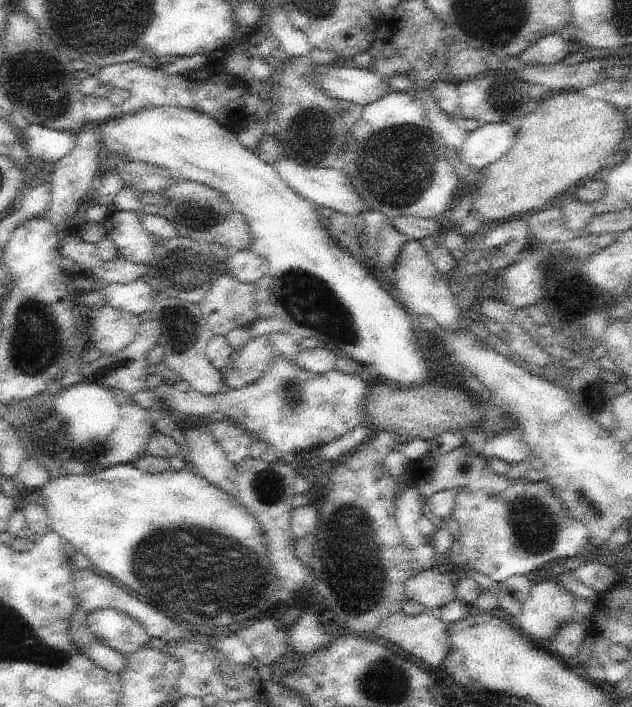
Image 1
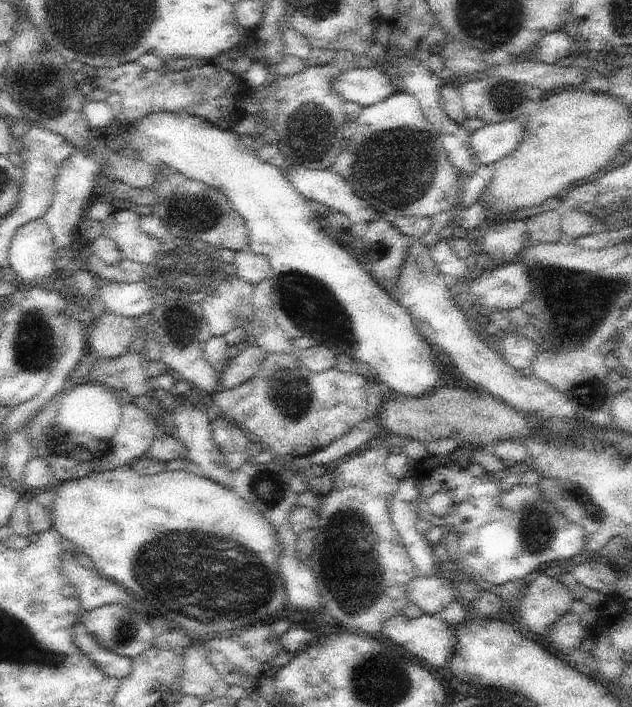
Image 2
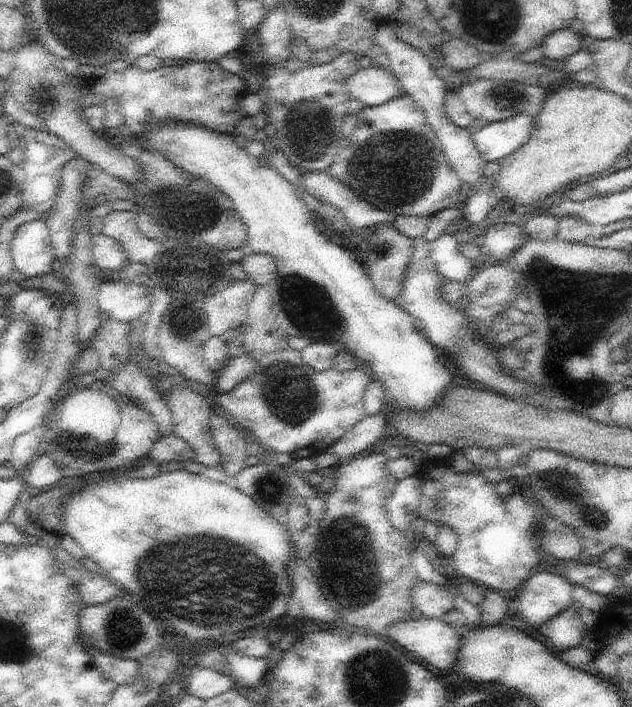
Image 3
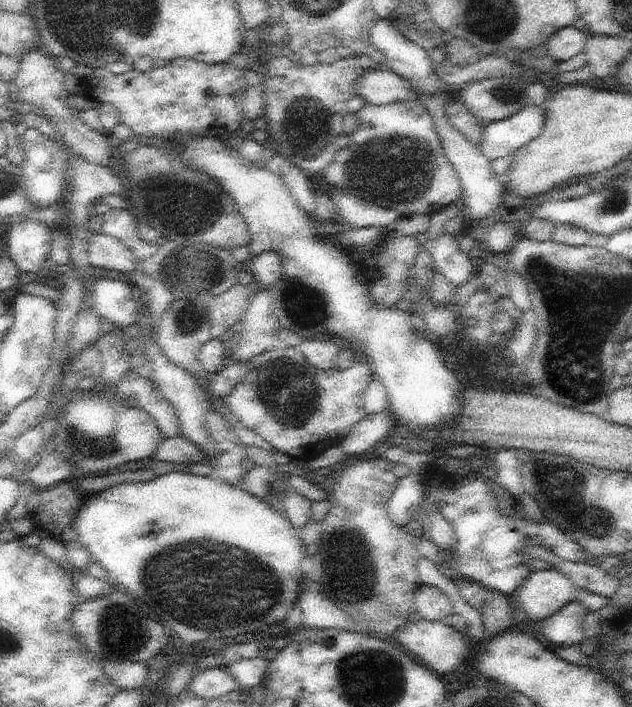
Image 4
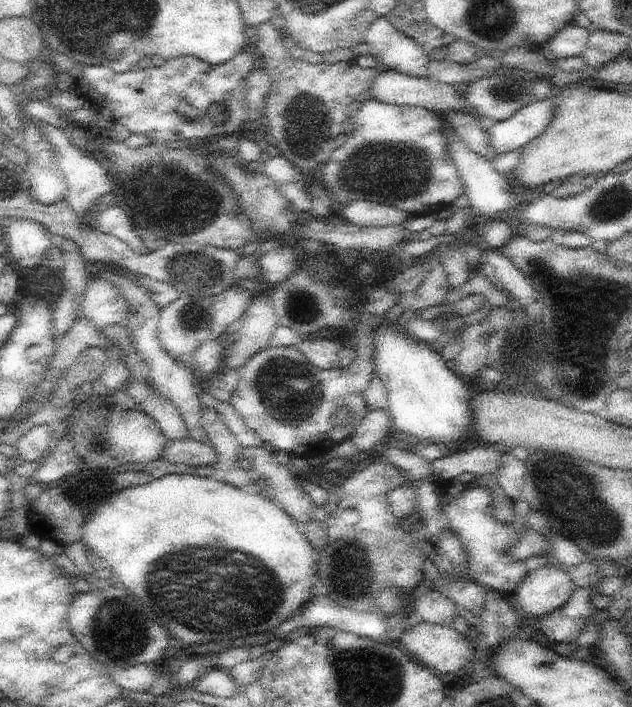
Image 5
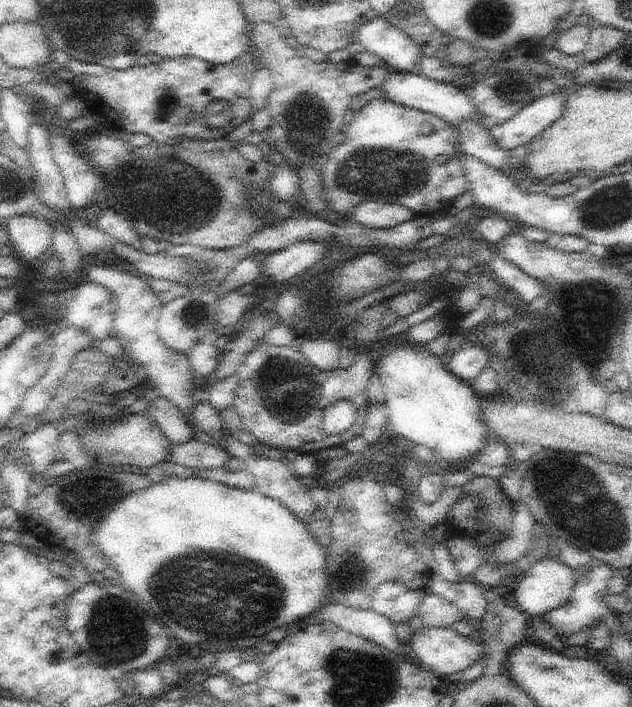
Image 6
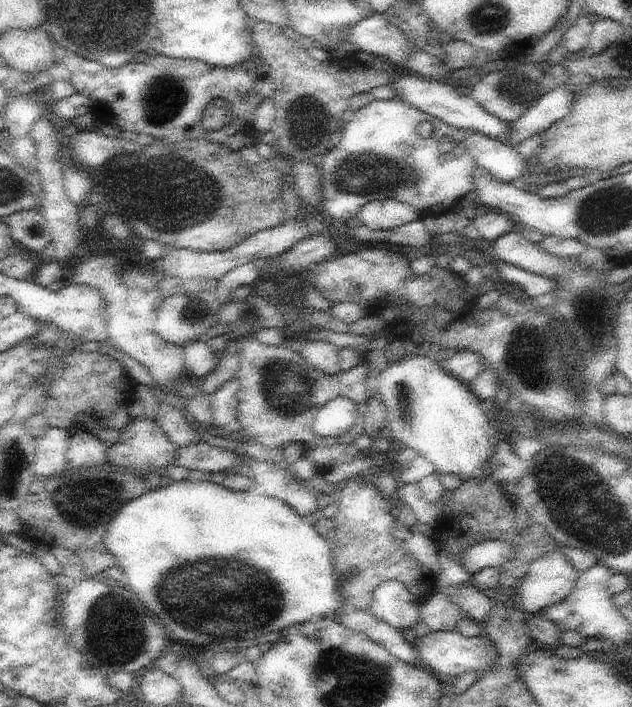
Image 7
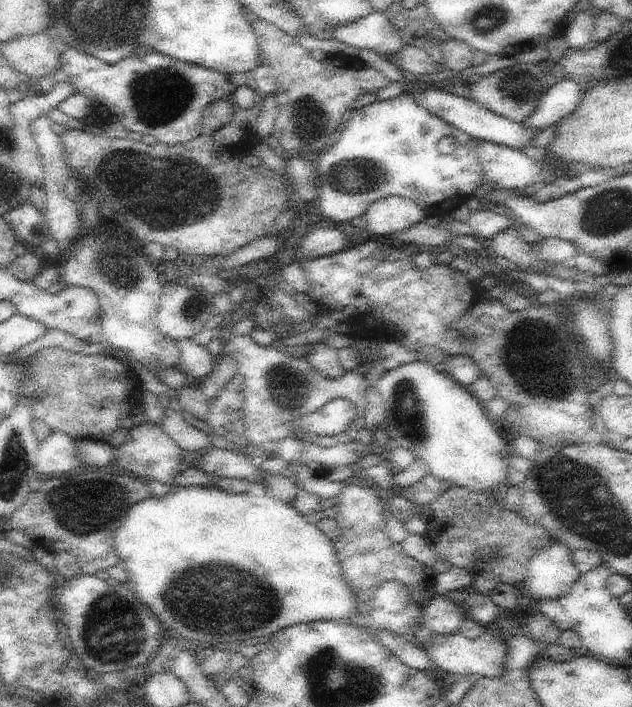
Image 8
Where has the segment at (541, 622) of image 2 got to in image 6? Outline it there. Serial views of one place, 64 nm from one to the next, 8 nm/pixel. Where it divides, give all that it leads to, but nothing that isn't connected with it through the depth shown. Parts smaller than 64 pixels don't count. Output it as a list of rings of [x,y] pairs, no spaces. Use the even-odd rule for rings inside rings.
[[[546,556],[522,574],[515,598],[530,618],[564,606],[576,586],[575,570],[560,562],[558,556]]]

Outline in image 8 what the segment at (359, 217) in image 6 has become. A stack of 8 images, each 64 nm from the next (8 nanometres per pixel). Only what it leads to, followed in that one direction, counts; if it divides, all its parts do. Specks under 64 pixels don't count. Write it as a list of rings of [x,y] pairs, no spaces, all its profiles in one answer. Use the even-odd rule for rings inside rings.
[[[399,195],[374,202],[363,216],[367,221],[366,232],[384,240],[425,221],[426,218],[427,213],[417,203]]]

